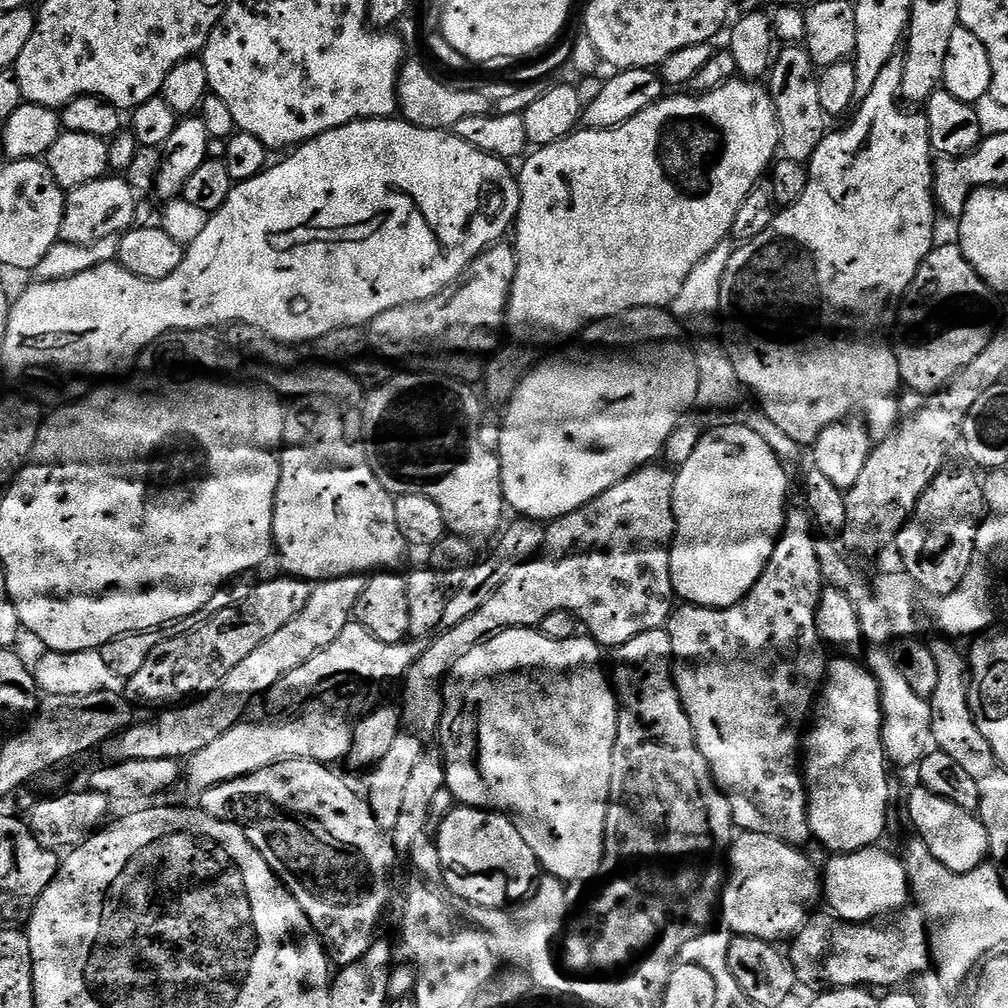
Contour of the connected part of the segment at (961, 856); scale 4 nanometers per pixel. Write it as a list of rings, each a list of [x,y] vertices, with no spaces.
[[[923,786],[916,789],[908,796],[908,820],[916,827],[915,835],[946,866],[946,870],[955,872],[969,872],[989,859],[988,834],[986,826],[980,821],[976,812],[962,810],[954,802],[950,802]]]

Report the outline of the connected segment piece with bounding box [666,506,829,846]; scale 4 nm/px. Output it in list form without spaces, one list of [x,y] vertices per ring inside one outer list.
[[[789,507],[788,515],[784,517],[784,531],[779,542],[774,546],[774,554],[770,554],[770,562],[766,566],[766,570],[762,570],[758,582],[754,582],[754,586],[744,595],[742,600],[728,608],[702,608],[699,604],[681,603],[668,620],[666,631],[670,634],[670,642],[672,643],[676,689],[680,695],[682,706],[692,723],[696,748],[702,754],[702,758],[706,758],[708,769],[712,771],[712,777],[716,779],[720,791],[727,796],[730,802],[733,825],[745,832],[777,836],[778,839],[784,840],[787,844],[804,846],[807,840],[813,839],[813,834],[810,830],[810,818],[808,817],[808,789],[804,787],[804,778],[801,775],[802,760],[798,753],[802,748],[802,733],[809,723],[810,713],[813,711],[818,693],[824,683],[824,674],[828,671],[829,661],[824,660],[826,645],[821,640],[820,631],[816,625],[816,611],[820,605],[820,595],[826,590],[826,581],[816,553],[818,540],[814,535],[812,517],[809,516],[807,507],[799,507]]]

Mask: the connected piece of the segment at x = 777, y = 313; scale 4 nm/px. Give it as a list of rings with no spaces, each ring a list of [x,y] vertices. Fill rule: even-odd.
[[[894,58],[886,62],[886,66],[882,66],[882,74],[878,74],[878,82],[874,82],[870,94],[866,94],[866,98],[859,101],[855,109],[856,117],[841,132],[829,131],[814,150],[812,159],[807,161],[808,181],[802,195],[787,206],[781,207],[765,228],[751,233],[737,248],[733,247],[728,253],[726,274],[722,274],[718,316],[722,321],[722,332],[724,328],[722,343],[728,349],[730,362],[734,362],[734,374],[738,374],[741,385],[747,391],[749,388],[756,395],[756,400],[760,403],[757,404],[759,411],[764,412],[766,418],[774,422],[774,426],[779,426],[789,438],[794,438],[794,442],[798,442],[801,446],[815,444],[822,430],[826,430],[826,426],[838,424],[841,420],[849,419],[853,414],[862,417],[868,426],[869,435],[876,442],[888,439],[896,431],[896,426],[902,419],[899,410],[902,381],[894,344],[890,339],[890,325],[894,320],[894,309],[903,301],[904,293],[911,286],[914,274],[919,270],[928,251],[934,247],[934,241],[937,239],[935,238],[936,216],[938,217],[936,197],[932,191],[934,153],[930,142],[928,117],[916,110],[903,112],[900,109],[901,101],[898,97],[902,86],[903,65],[903,59]]]

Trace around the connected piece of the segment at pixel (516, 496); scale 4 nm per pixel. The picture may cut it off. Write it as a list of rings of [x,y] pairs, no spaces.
[[[632,306],[589,324],[579,337],[580,348],[557,360],[537,363],[517,384],[506,404],[508,413],[502,416],[498,451],[504,499],[511,511],[530,520],[557,520],[586,506],[663,453],[672,431],[696,404],[698,370],[693,349],[680,337],[681,325],[662,309]]]

